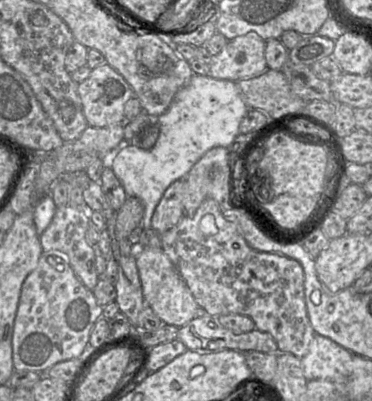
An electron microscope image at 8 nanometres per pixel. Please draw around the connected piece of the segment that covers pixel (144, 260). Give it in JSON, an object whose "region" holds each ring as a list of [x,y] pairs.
{"region":[[[145,247],[136,255],[143,297],[163,323],[182,327],[196,317],[198,304],[175,266],[162,249]]]}

